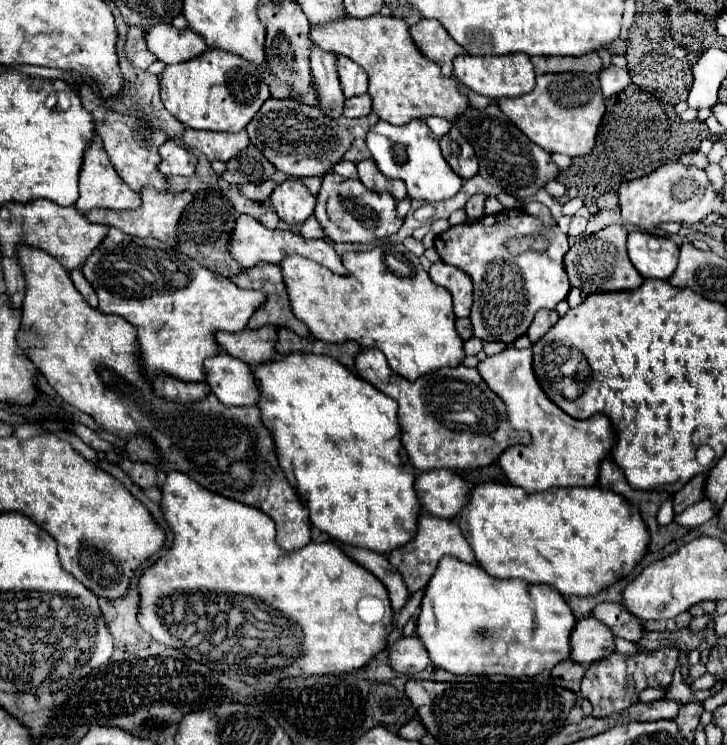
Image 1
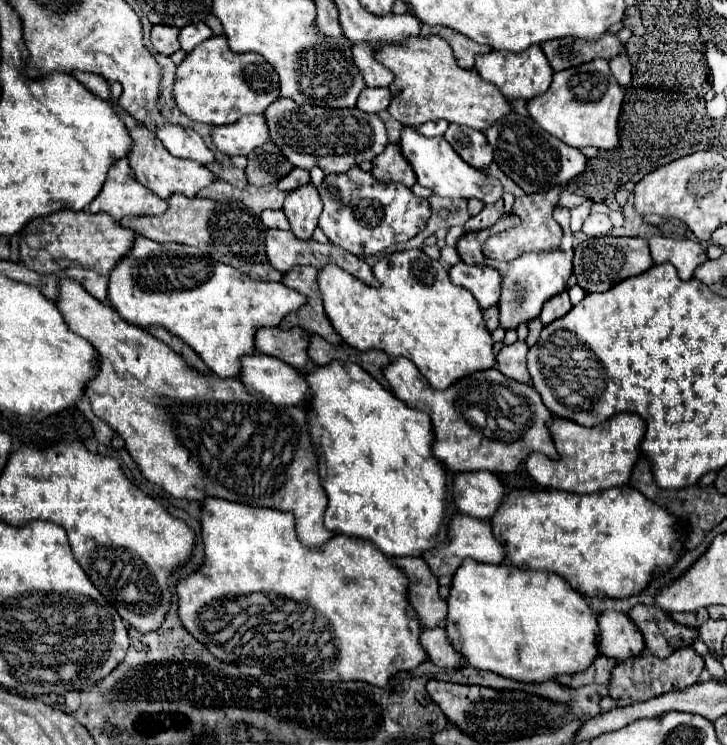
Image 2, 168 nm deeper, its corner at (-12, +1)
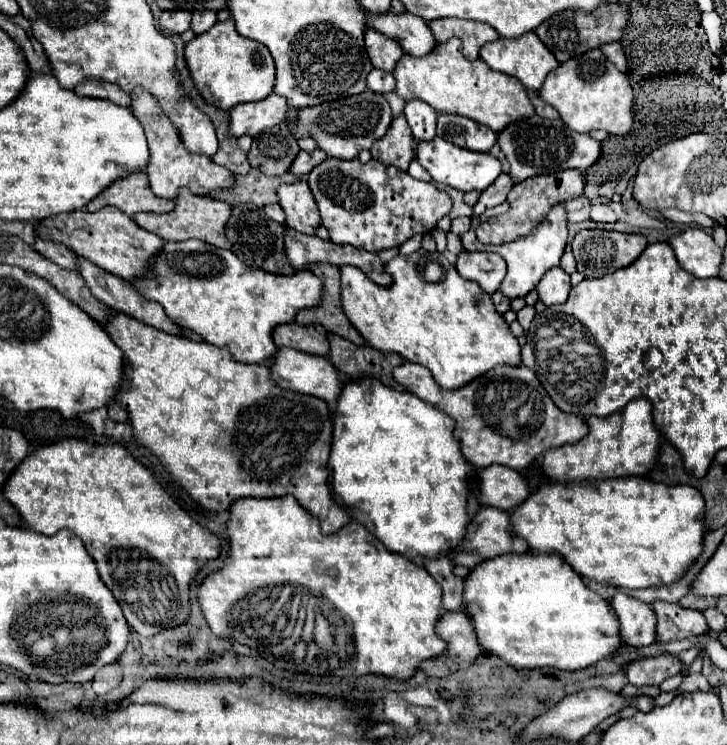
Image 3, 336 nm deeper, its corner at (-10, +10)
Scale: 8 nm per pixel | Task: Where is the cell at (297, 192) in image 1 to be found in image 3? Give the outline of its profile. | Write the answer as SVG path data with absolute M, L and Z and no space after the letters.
M300 179L292 185L280 185L278 197L286 213L286 227L306 235L314 235L316 229L320 227L320 217L308 183Z

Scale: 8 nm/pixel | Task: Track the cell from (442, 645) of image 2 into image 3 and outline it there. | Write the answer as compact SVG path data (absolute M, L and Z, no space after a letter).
M444 611L438 621L438 633L448 641L446 655L452 661L468 665L482 655L482 645L478 645L474 625L464 611Z

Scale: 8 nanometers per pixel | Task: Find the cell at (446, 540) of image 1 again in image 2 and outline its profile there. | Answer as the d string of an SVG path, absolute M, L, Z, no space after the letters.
M456 514L450 520L446 540L440 542L436 548L424 552L422 558L424 558L424 562L428 562L428 568L432 570L432 574L436 574L436 576L452 576L456 572L456 568L462 564L464 558L474 558L474 560L486 562L486 564L504 562L504 548L494 540L492 526L490 526L488 520L478 520L478 518L472 518L472 516Z

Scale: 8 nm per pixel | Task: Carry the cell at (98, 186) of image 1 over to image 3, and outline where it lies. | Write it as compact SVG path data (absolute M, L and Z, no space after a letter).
M132 173L126 179L116 181L108 189L104 189L104 193L100 193L96 199L92 199L86 209L90 213L94 213L108 205L118 207L120 211L124 211L128 215L134 215L140 211L170 213L174 209L172 199L162 199L152 193L146 173Z

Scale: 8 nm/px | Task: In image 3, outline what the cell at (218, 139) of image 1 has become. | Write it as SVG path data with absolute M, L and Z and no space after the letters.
M268 95L258 103L240 103L232 107L230 113L230 133L236 137L258 135L284 121L288 111L286 99L282 95Z

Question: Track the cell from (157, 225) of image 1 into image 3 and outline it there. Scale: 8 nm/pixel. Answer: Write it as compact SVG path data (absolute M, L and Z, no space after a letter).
M180 189L176 201L176 209L172 213L164 213L164 215L154 215L154 213L138 213L134 215L136 223L140 227L144 227L146 231L156 233L158 237L166 239L166 241L184 241L184 239L200 239L206 241L210 245L216 247L228 247L230 249L230 241L226 241L224 235L224 227L226 221L230 219L230 205L216 201L212 197L200 197L190 193L190 189Z

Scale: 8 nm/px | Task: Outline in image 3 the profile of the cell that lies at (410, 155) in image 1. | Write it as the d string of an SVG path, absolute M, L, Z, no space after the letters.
M436 137L430 143L420 143L416 149L416 155L418 155L418 161L426 167L426 171L432 175L436 183L444 183L460 191L474 191L474 189L484 191L502 173L500 161L492 157L490 153L474 153L470 149L462 149L454 143L448 143L440 137Z

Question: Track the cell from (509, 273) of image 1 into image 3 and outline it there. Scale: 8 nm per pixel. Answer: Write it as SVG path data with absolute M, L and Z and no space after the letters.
M500 203L492 209L488 209L486 213L482 215L472 215L472 227L470 231L466 231L462 235L462 245L466 251L494 251L498 255L502 255L508 263L508 273L500 285L500 291L508 297L508 299L514 299L514 297L524 297L528 291L532 291L538 281L542 279L542 275L552 269L552 267L558 267L560 263L560 257L564 253L564 247L566 247L566 235L568 235L568 229L566 229L566 211L560 207L560 205L554 205L546 217L542 219L542 223L538 225L538 229L534 229L534 233L528 233L526 237L520 237L518 241L510 241L506 245L484 245L476 239L476 227L480 225L480 221L486 221L488 217L492 215L498 215L498 213L504 213L508 209L508 203Z

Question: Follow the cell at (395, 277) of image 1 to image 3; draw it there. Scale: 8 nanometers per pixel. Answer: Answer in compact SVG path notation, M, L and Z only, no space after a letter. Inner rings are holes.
M424 249L412 255L396 255L386 263L386 273L394 277L392 287L380 287L372 283L358 267L340 267L342 271L342 307L352 321L352 325L362 333L366 343L378 351L398 353L410 363L418 363L430 369L442 389L458 389L466 381L480 377L486 369L494 365L520 365L520 341L512 335L510 325L496 311L490 295L486 295L476 281L468 281L458 275L456 267L440 253L428 253ZM428 261L438 261L444 275L438 283L428 283L424 279L424 267Z

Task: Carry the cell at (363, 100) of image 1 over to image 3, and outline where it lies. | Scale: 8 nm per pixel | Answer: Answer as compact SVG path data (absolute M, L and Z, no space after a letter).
M372 69L368 75L368 89L376 91L376 93L388 93L396 87L396 79L392 73L388 71L380 71L380 69Z

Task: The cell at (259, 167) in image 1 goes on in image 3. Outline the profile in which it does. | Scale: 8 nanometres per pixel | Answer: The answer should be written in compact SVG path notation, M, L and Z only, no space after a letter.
M282 123L254 137L252 149L248 151L248 161L266 175L284 175L288 173L298 151L300 147L294 135L290 135L288 127Z

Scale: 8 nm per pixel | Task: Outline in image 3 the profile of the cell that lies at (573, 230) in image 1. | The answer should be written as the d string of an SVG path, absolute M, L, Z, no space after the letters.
M596 203L594 207L592 207L592 215L590 215L595 222L603 222L603 223L614 223L614 221L618 221L618 217L616 217L616 213L608 207L608 205L602 205L602 203Z

